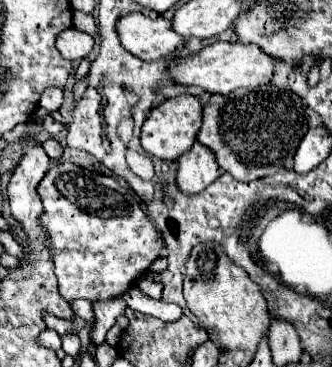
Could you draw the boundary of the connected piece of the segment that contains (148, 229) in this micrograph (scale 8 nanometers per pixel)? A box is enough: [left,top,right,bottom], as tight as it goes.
[38,162,164,302]

